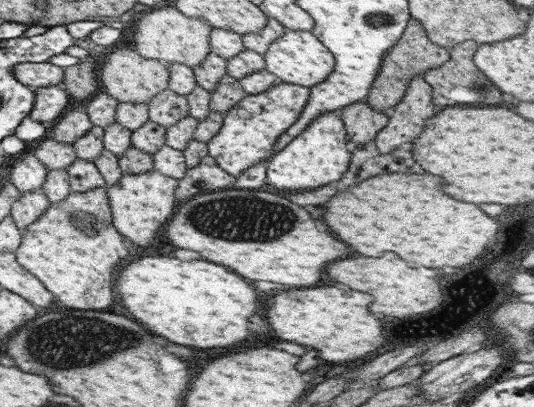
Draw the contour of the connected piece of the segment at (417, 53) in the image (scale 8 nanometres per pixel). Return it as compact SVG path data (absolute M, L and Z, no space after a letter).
M410 18L400 39L383 55L379 74L372 82L367 103L380 113L389 114L393 107L404 97L407 85L414 76L423 75L426 70L440 67L448 61L449 50L432 43L428 39L424 26Z

